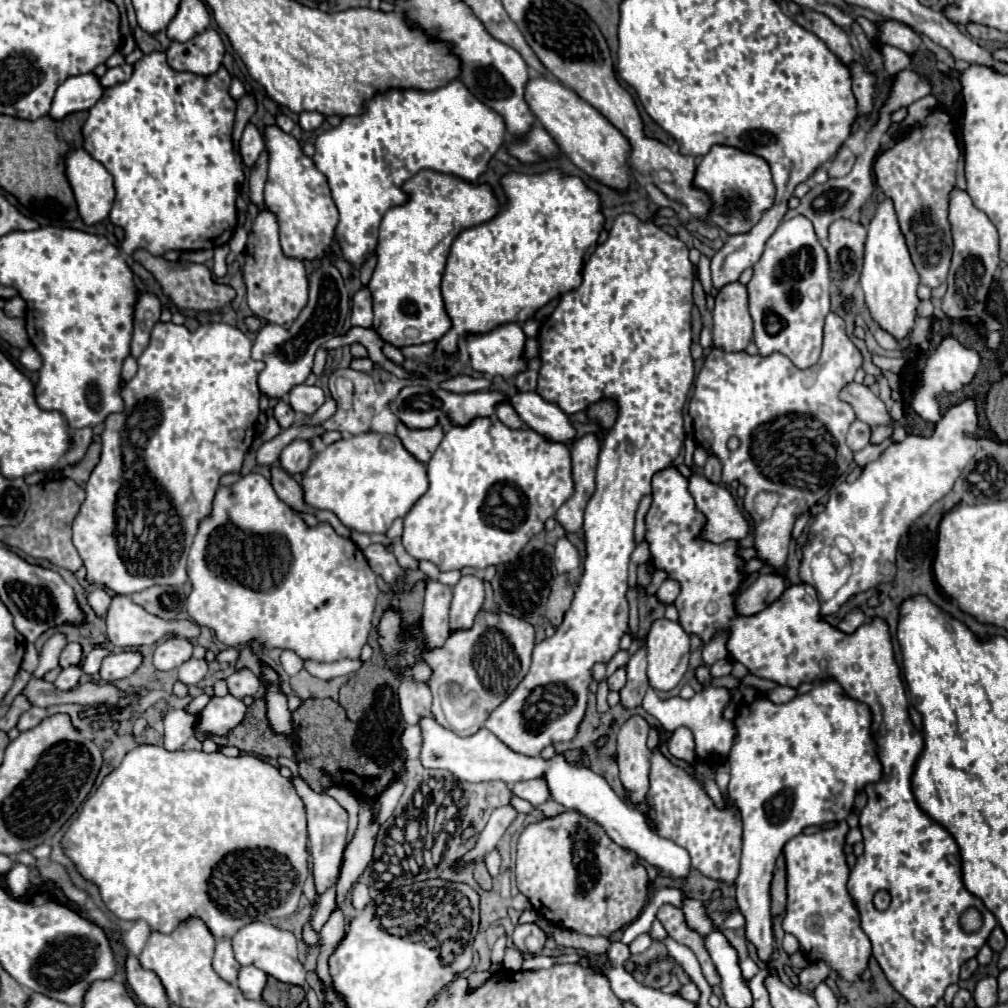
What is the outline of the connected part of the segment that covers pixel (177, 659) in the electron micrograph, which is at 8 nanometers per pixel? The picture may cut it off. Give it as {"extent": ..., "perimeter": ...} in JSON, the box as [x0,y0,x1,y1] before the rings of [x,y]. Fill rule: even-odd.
{"extent":[154,638,192,670],"perimeter":[[[168,638],[154,650],[154,666],[158,670],[174,670],[192,658],[192,644],[182,638]]]}

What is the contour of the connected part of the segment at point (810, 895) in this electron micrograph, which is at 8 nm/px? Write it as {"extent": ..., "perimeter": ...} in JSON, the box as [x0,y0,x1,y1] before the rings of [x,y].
{"extent":[782,822,870,982],"perimeter":[[[838,822],[834,828],[818,830],[816,834],[798,834],[784,846],[788,870],[788,906],[782,920],[784,932],[798,938],[808,962],[828,962],[842,980],[856,982],[870,960],[870,940],[860,928],[856,902],[848,894],[846,882],[850,868],[844,856],[848,824]]]}

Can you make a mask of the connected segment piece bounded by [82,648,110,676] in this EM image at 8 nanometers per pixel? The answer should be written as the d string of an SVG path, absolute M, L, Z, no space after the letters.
M94 648L94 650L84 658L84 662L82 662L82 670L84 670L88 676L96 676L98 670L100 670L102 660L104 660L108 654L110 654L110 652L104 650L104 648Z

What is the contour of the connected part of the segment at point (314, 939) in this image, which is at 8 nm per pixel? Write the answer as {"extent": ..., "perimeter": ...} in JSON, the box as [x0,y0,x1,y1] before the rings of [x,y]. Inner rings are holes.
{"extent":[302,916,318,950],"perimeter":[[[310,916],[310,920],[304,924],[304,928],[302,928],[302,940],[306,942],[306,946],[308,946],[308,950],[310,948],[314,948],[314,946],[318,946],[318,932],[312,928],[312,916]]]}

